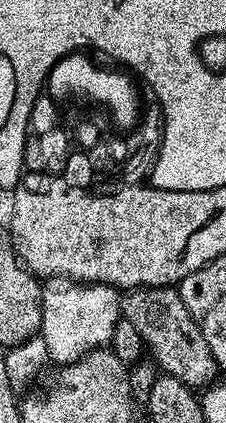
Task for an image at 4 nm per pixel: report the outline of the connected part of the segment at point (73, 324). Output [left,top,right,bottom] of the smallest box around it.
[39,280,121,364]

